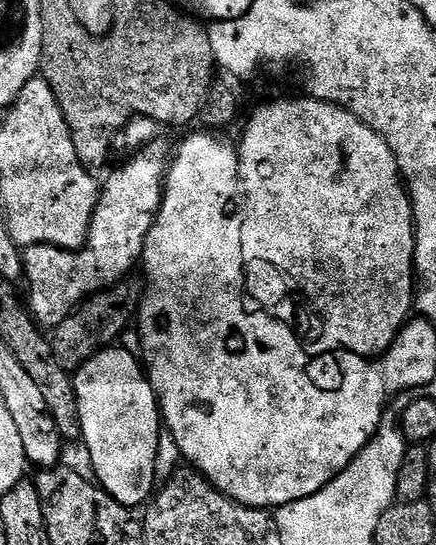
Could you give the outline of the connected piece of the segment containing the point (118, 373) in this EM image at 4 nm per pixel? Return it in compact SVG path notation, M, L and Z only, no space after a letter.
M106 347L95 356L87 358L80 369L72 374L72 379L81 420L81 441L89 452L96 484L123 506L144 506L155 492L155 455L163 432L163 422L157 393L153 390L142 362L123 348Z

